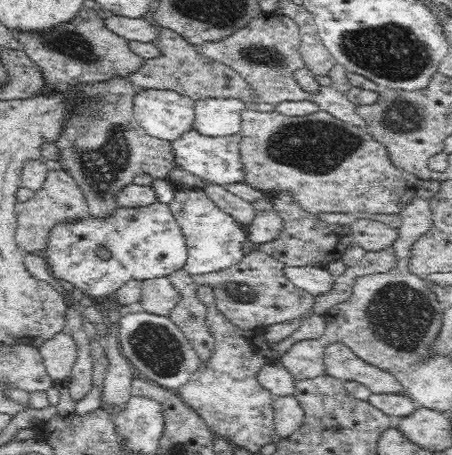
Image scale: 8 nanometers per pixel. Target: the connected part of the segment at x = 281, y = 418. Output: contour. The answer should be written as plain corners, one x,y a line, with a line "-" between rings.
294,395
272,397
273,421
276,433
282,438
291,435
304,421
304,411

